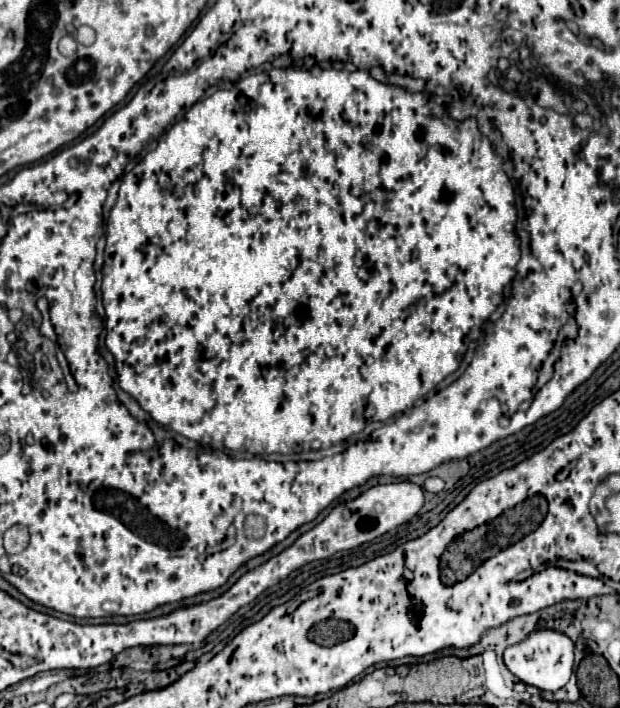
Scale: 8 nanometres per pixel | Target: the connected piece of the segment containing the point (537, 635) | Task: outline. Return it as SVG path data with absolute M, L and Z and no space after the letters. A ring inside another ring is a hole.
M553 628L535 630L523 642L513 644L513 646L519 647L506 648L503 660L505 660L505 666L525 684L533 684L541 690L557 690L567 684L569 676L575 671L575 644L571 642L571 638L567 634L563 634L559 630L553 630ZM523 644L527 644L527 647L523 647Z

